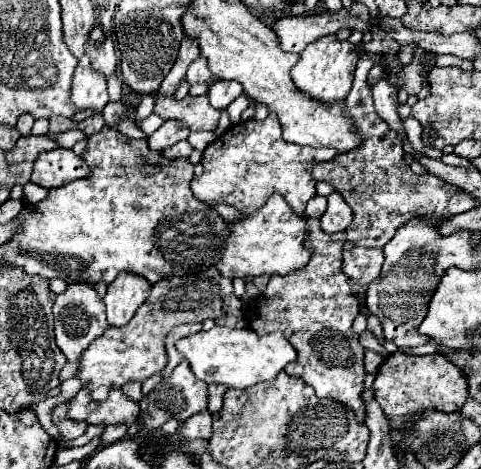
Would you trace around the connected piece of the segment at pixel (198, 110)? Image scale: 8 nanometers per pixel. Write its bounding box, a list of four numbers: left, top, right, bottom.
[153,93,221,131]

